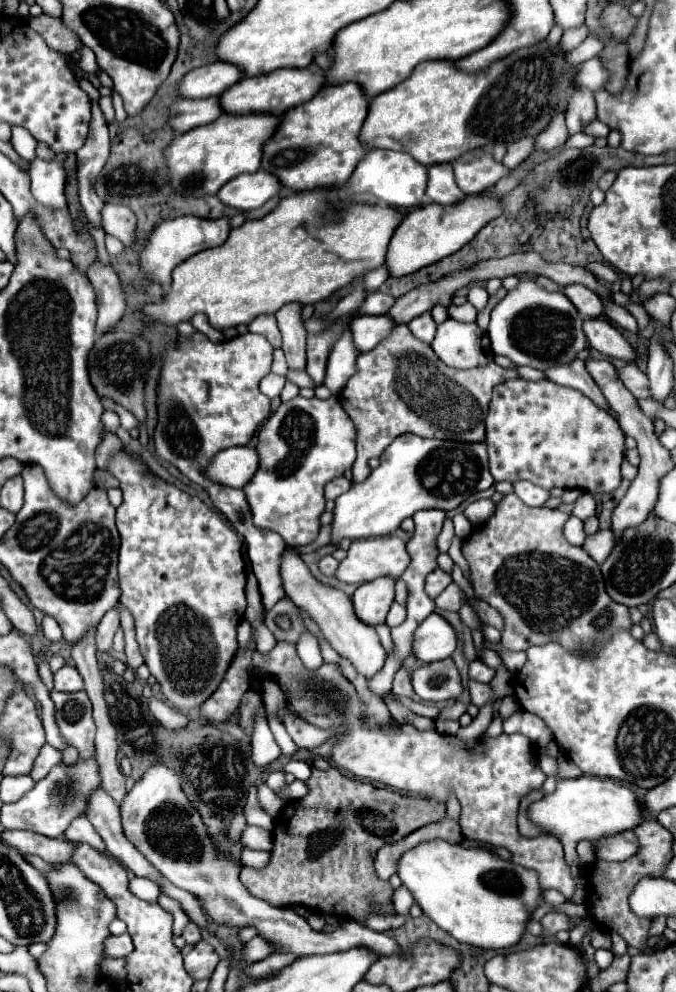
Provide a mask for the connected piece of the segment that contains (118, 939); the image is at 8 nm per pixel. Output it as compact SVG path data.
M129 934L109 936L105 942L105 950L107 950L107 956L111 956L111 958L125 958L133 950L131 936Z

